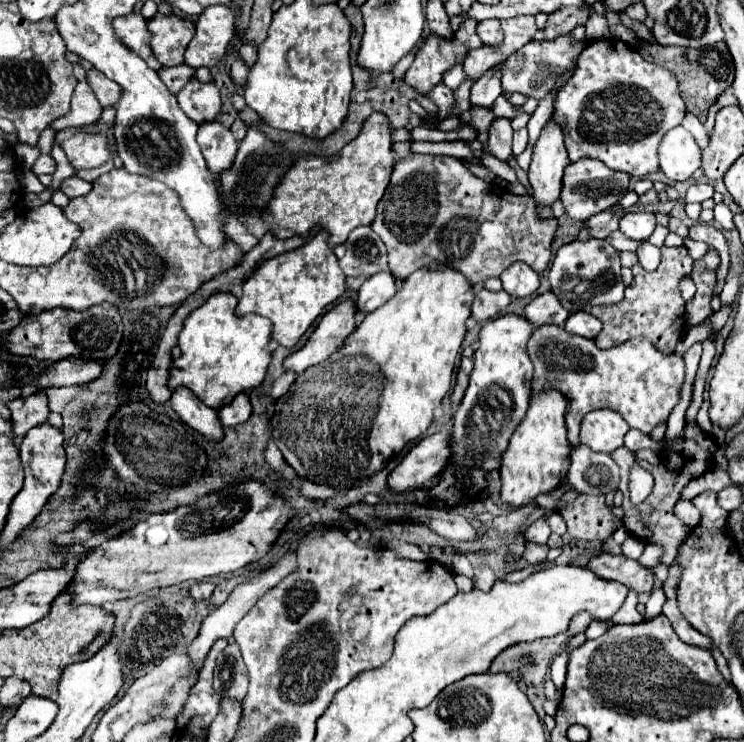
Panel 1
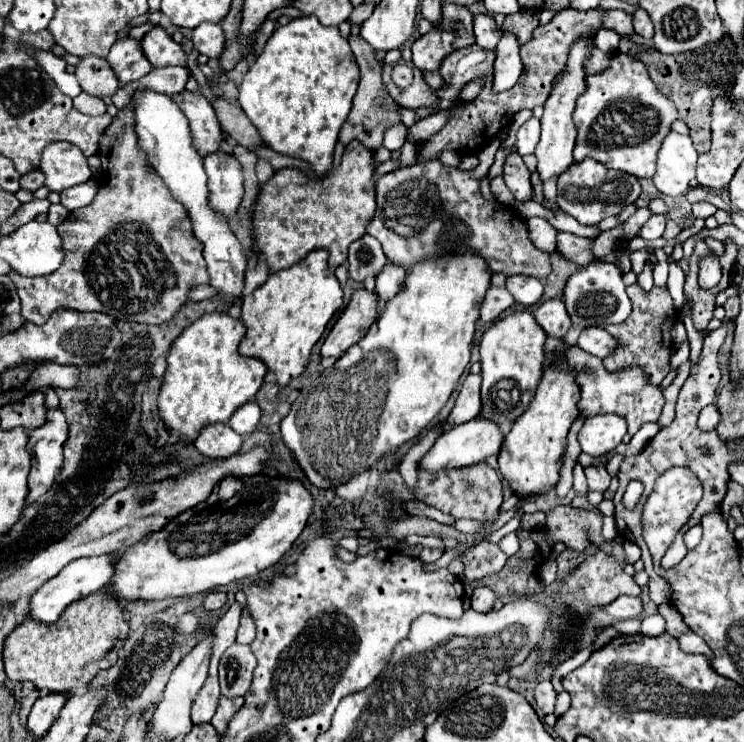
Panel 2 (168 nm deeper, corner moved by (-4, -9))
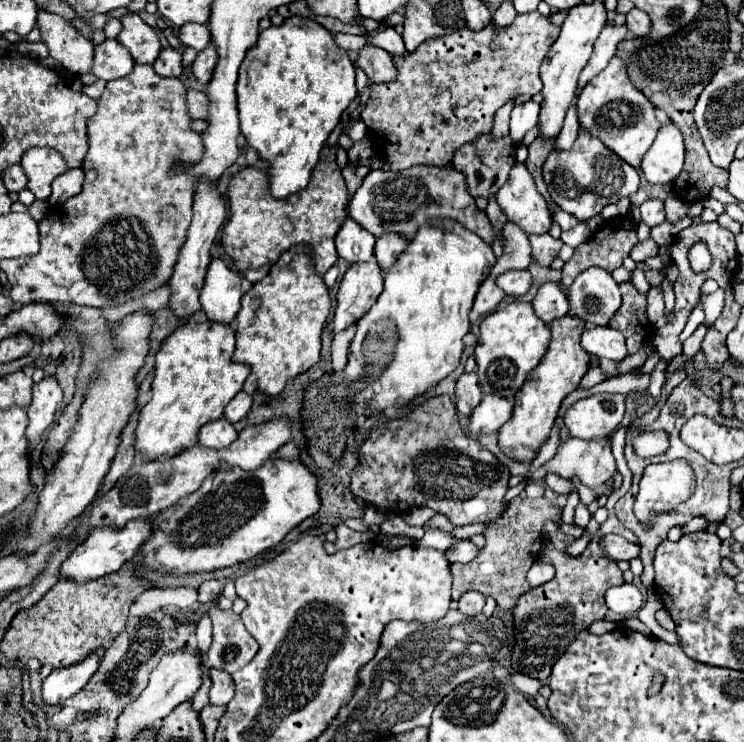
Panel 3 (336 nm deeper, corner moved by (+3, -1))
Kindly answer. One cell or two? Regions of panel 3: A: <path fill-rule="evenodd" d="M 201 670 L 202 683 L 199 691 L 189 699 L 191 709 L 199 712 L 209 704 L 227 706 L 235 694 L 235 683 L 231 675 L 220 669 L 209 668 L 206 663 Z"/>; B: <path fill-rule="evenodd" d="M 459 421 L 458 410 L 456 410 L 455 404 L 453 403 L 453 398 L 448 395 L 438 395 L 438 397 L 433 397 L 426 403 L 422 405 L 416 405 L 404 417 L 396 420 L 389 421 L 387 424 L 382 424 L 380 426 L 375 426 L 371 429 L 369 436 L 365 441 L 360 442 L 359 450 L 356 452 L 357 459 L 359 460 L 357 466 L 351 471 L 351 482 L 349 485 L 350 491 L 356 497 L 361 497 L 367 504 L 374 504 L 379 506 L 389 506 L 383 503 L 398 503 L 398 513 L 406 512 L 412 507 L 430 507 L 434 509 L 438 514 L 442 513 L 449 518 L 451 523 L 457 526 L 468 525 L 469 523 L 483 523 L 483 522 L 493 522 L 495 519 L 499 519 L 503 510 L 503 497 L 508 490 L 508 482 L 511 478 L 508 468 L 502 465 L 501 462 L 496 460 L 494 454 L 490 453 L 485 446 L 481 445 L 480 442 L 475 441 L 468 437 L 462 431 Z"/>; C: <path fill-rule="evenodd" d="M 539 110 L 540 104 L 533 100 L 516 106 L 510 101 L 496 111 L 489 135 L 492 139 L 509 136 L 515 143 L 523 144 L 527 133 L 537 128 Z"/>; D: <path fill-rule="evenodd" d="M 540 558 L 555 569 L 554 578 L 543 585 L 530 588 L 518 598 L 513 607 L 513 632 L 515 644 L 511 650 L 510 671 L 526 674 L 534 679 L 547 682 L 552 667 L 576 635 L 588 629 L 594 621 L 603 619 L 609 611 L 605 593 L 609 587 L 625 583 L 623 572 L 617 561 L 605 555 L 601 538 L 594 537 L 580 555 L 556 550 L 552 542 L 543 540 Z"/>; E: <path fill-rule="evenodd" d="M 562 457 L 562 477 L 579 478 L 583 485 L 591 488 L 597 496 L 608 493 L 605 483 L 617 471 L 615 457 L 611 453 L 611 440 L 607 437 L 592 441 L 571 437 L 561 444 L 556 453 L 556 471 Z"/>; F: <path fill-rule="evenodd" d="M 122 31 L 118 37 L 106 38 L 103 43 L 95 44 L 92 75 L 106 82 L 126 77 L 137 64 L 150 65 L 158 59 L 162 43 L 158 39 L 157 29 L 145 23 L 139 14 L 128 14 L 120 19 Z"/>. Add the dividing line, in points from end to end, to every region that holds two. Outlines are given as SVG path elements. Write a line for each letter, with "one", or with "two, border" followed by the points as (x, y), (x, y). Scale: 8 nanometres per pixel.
A: two, border (211, 668), (211, 686), (208, 692), (209, 703)
B: one
C: two, border (514, 105), (508, 119), (509, 135)
D: one
E: one
F: two, border (115, 37), (126, 50), (137, 63)

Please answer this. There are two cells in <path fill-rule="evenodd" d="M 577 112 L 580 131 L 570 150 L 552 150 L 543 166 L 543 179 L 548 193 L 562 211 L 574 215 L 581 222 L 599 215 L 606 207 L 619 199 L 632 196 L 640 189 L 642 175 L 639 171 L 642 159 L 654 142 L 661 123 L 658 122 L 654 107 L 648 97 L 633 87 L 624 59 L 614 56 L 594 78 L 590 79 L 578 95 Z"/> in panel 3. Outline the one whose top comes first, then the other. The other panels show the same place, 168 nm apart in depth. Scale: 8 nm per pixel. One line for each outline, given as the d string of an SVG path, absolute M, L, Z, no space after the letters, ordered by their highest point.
M614 56L594 78L590 79L578 95L577 112L579 129L601 141L628 165L639 169L642 159L654 142L661 123L648 97L633 87L624 59Z
M582 130L570 150L552 150L545 160L542 174L548 193L559 209L581 222L599 215L606 205L632 196L640 189L642 180L639 169L625 163L599 139Z

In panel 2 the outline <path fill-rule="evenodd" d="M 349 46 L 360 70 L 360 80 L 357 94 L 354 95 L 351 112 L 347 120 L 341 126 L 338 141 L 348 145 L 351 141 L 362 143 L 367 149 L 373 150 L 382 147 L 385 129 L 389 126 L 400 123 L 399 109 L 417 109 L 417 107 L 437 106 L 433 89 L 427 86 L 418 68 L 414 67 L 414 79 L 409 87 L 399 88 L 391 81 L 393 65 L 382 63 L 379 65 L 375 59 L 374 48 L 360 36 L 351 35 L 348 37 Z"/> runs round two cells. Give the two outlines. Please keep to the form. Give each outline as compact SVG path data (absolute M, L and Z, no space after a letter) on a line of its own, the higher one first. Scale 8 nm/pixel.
M351 35L348 37L348 42L359 66L360 80L357 94L353 98L351 112L341 126L338 141L345 146L351 141L360 142L367 149L373 150L382 147L385 129L400 123L399 109L402 107L391 99L383 86L382 65L379 65L375 59L374 48L371 48L371 45L360 36Z
M382 63L382 82L387 94L395 101L397 105L404 109L417 109L417 107L437 106L438 99L436 98L433 89L427 86L422 74L418 68L414 67L414 79L409 87L399 88L391 81L393 65Z

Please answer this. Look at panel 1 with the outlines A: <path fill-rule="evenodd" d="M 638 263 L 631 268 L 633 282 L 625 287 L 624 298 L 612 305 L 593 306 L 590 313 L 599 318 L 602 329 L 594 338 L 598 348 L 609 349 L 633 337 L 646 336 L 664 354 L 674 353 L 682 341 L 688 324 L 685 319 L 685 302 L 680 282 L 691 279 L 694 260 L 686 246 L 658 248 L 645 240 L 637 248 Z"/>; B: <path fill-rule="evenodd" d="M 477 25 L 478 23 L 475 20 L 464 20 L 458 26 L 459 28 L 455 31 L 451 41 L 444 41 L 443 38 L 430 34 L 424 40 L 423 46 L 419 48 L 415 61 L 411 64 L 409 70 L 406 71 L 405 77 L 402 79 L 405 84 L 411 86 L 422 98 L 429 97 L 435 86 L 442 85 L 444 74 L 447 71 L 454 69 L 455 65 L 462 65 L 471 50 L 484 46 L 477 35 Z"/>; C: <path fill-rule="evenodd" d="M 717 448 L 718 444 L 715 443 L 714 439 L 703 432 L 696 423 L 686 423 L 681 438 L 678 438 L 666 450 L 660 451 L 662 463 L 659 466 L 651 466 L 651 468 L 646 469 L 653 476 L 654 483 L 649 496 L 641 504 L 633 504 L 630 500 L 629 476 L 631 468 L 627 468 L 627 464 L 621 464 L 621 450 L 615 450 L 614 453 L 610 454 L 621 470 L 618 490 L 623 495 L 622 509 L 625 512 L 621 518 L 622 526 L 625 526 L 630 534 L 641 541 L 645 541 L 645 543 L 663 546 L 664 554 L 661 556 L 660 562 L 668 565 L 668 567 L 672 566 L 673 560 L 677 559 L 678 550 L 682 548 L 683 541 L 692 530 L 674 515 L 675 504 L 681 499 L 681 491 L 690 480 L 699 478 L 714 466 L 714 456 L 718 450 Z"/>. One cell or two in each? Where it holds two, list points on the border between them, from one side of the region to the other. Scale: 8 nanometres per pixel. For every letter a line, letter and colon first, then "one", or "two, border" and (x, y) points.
A: two, border (661, 248), (660, 262), (653, 270), (645, 270), (638, 263)
B: one
C: one

